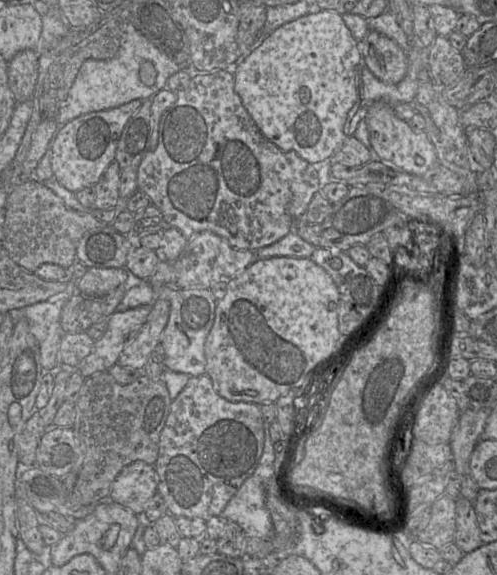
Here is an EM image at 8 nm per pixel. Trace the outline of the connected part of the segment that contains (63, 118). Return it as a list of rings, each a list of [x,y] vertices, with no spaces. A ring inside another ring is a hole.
[[[129,20],[125,21],[121,45],[116,56],[109,60],[88,59],[80,67],[66,99],[59,107],[56,130],[48,144],[47,151],[39,161],[31,179],[43,183],[53,177],[51,148],[58,132],[69,121],[87,113],[116,108],[132,100],[151,99],[158,91],[166,87],[168,78],[179,70],[180,67],[139,33]],[[146,61],[151,62],[157,72],[156,82],[152,86],[144,85],[140,79],[140,68]]]

